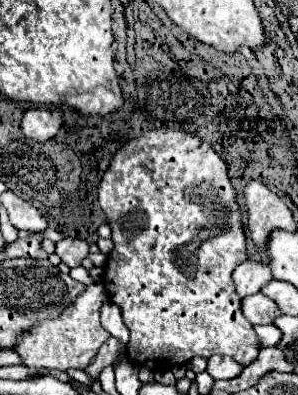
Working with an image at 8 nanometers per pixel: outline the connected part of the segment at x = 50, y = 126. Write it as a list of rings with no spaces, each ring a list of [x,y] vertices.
[[[29,109],[23,115],[21,131],[23,135],[35,139],[35,141],[47,141],[57,135],[57,131],[63,125],[63,111],[61,109]]]

